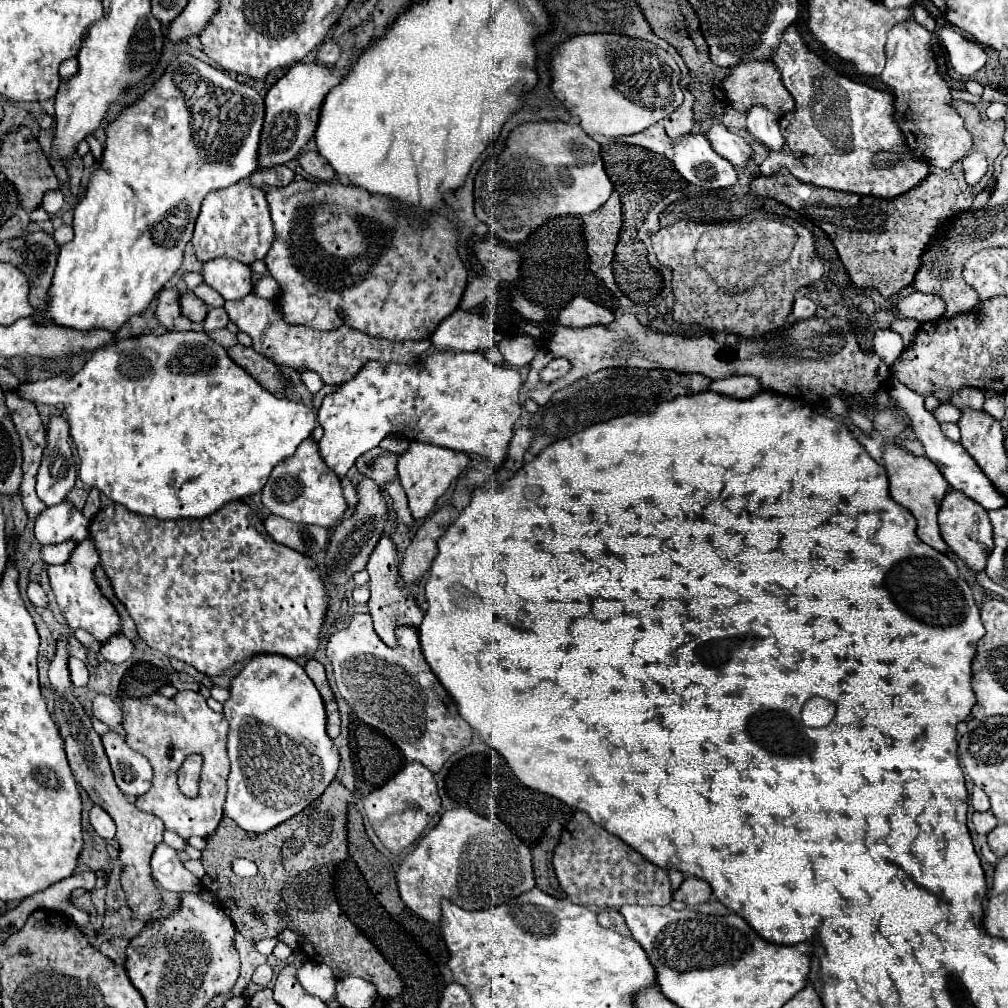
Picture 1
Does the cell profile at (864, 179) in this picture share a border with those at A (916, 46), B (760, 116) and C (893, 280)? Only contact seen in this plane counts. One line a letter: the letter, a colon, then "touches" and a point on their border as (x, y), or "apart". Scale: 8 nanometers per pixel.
A: touches (902, 136)
B: touches (782, 137)
C: touches (856, 193)

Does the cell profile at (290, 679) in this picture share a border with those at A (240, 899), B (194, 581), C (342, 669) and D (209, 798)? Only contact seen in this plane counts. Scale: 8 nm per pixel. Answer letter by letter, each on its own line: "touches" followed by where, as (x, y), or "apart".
A: touches (296, 813)
B: touches (272, 653)
C: apart
D: touches (226, 741)

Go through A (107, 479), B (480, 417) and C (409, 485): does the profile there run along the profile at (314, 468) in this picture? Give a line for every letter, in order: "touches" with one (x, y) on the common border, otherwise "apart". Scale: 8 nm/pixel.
A: touches (283, 461)
B: touches (326, 462)
C: apart

